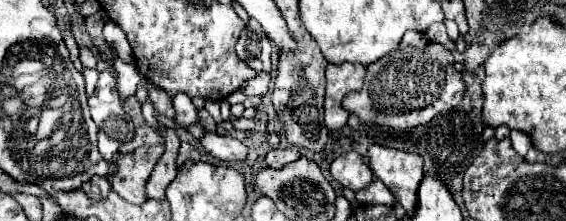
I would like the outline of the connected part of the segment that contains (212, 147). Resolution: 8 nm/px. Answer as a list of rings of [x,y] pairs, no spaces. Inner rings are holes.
[[[206,133],[198,143],[204,147],[206,153],[222,161],[242,161],[248,153],[248,147],[230,135]]]

